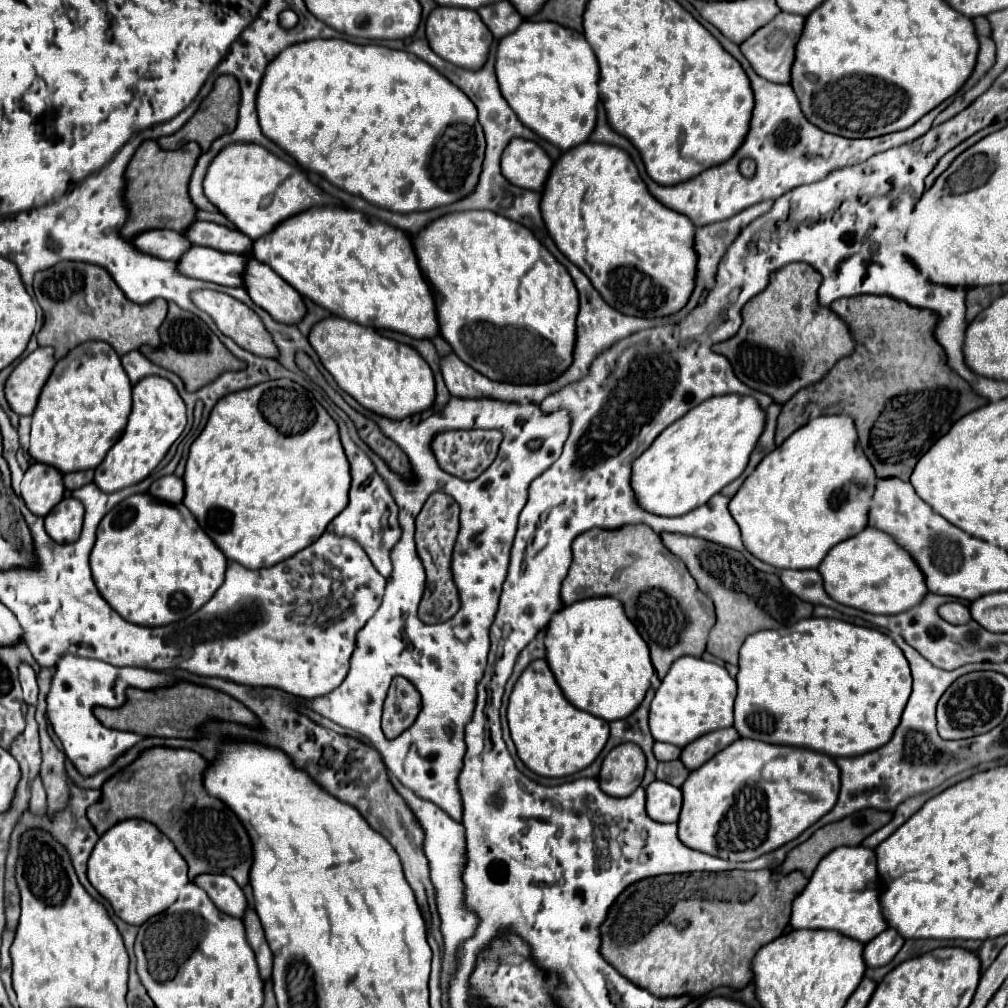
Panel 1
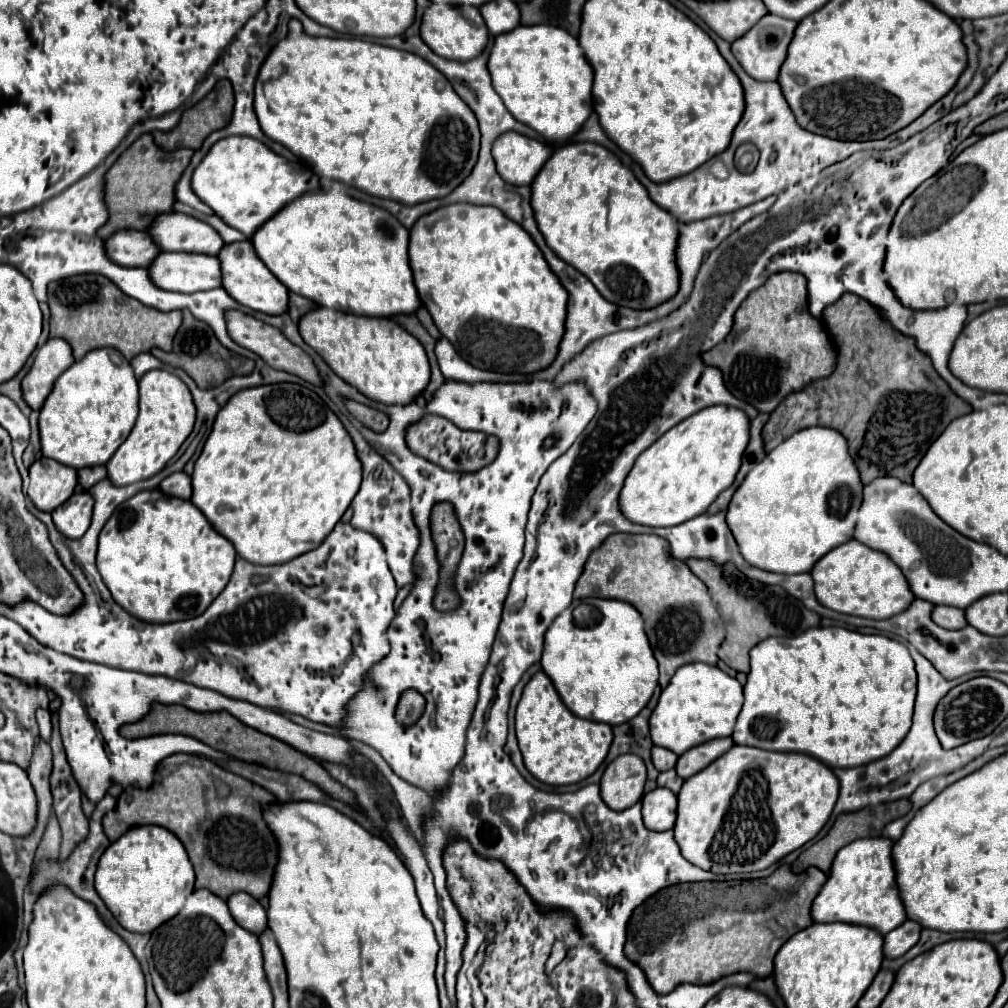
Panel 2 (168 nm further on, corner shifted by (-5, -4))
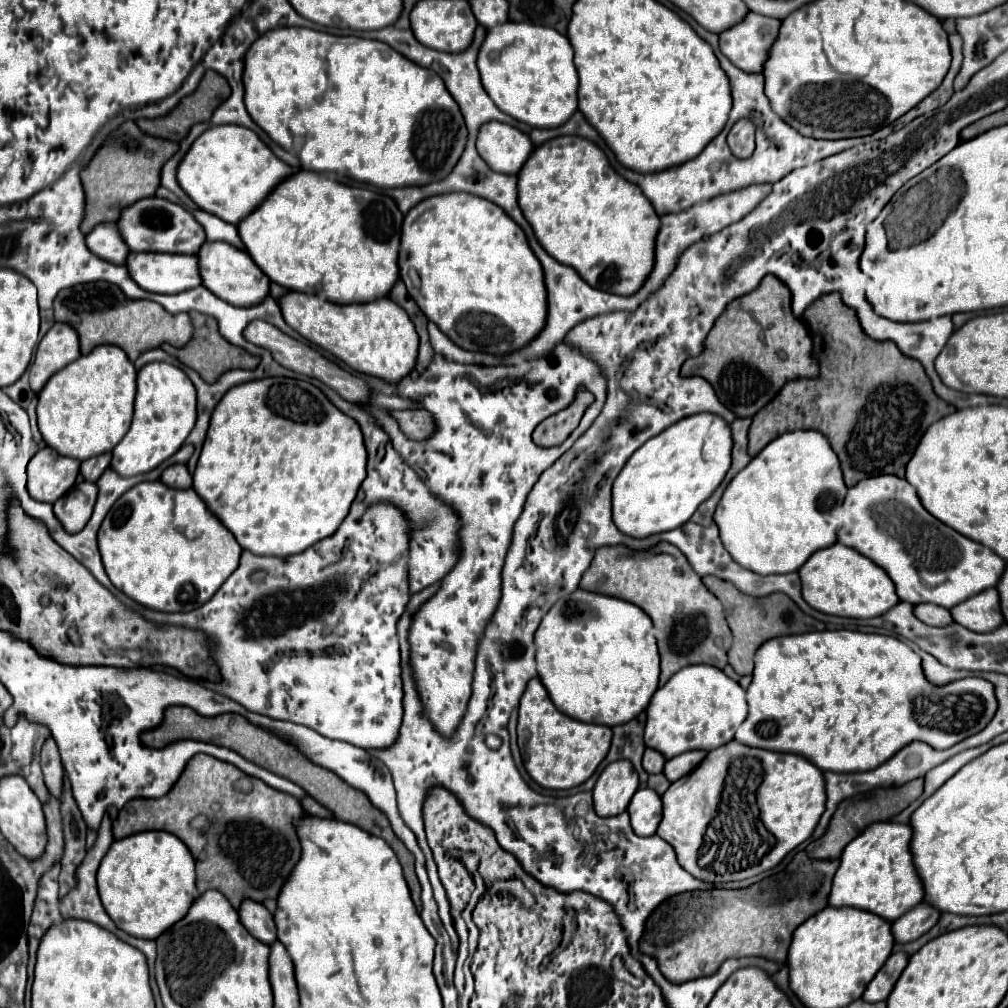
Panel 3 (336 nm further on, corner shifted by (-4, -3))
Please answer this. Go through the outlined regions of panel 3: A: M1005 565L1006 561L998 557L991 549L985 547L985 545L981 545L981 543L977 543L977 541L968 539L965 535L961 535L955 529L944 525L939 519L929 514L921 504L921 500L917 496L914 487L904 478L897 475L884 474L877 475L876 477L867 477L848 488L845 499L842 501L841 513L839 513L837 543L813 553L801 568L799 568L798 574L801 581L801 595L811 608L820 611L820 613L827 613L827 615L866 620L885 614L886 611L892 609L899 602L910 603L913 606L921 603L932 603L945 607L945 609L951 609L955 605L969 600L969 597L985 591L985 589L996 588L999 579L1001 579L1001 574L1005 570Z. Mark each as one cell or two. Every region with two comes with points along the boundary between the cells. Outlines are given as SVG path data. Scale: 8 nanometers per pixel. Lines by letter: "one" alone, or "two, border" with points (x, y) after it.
A: two, border (837, 543), (839, 542), (854, 548), (876, 564), (888, 576), (900, 601)

